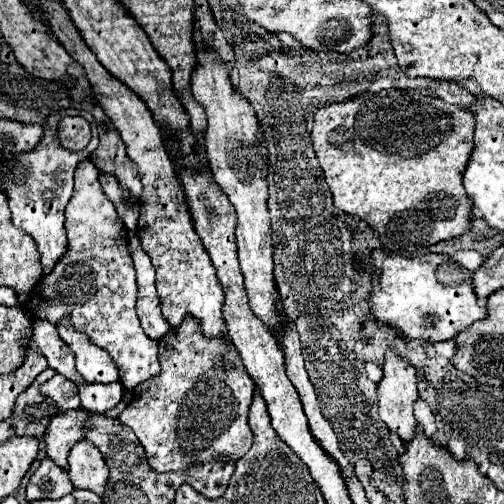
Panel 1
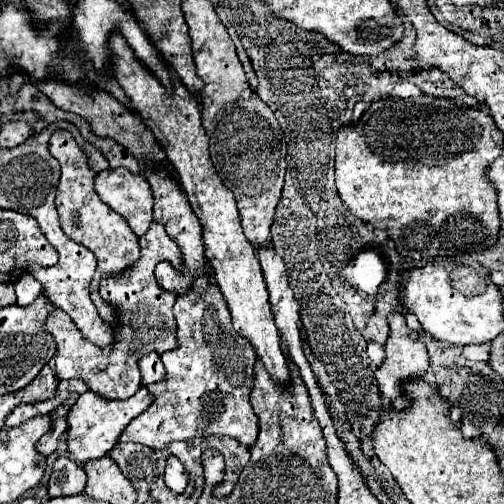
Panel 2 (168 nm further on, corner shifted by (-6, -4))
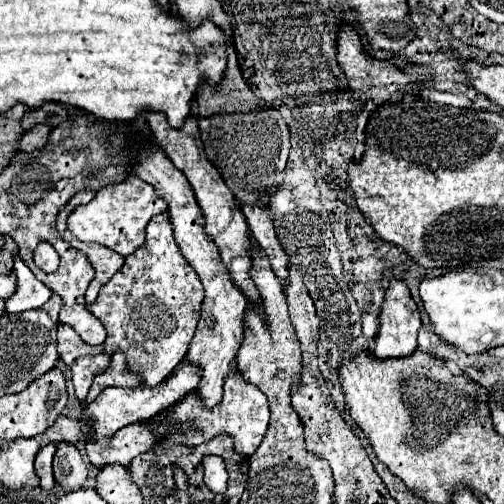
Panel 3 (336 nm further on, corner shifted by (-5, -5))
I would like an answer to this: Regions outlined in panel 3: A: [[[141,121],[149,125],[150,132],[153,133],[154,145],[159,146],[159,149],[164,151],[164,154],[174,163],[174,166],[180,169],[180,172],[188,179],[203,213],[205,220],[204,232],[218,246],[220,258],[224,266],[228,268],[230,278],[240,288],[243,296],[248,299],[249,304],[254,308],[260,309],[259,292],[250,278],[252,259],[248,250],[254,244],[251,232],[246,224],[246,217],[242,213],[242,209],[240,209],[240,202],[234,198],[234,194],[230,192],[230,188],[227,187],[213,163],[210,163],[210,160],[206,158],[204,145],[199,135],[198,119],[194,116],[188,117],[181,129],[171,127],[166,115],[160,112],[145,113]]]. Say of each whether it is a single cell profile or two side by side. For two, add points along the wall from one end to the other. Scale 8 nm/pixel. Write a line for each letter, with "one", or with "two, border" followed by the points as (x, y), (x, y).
A: one

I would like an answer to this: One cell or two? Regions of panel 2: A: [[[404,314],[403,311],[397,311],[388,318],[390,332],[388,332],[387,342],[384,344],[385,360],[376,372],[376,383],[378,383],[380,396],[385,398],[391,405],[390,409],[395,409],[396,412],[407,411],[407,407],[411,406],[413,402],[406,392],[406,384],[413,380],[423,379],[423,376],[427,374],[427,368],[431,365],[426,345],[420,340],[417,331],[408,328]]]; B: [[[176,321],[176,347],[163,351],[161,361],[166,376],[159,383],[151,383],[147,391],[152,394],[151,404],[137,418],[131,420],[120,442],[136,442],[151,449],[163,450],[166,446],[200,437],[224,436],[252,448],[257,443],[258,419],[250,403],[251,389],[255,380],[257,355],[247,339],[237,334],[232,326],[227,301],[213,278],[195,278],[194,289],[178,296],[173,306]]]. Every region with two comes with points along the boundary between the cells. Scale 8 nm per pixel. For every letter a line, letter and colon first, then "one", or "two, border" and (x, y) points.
A: one
B: one

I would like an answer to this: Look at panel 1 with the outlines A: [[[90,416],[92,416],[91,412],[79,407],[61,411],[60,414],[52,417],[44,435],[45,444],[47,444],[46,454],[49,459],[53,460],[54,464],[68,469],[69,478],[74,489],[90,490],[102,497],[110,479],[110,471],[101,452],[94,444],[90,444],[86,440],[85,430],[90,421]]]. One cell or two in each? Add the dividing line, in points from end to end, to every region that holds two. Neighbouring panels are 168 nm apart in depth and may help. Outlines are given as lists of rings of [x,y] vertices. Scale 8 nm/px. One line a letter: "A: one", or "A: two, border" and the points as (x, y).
A: two, border (85, 439), (78, 440), (72, 446), (67, 457), (68, 468)

